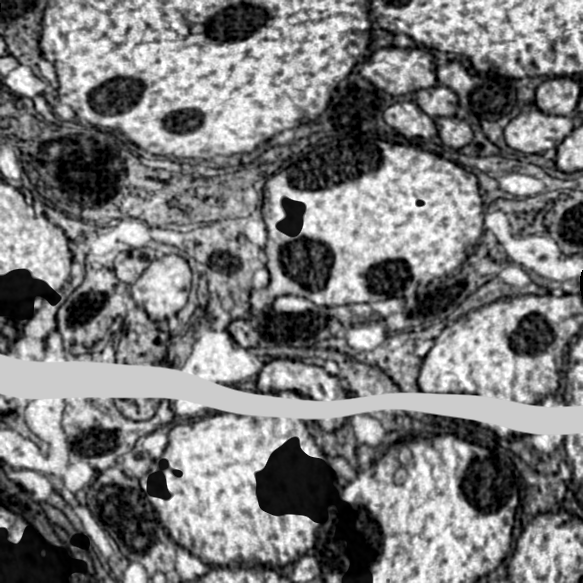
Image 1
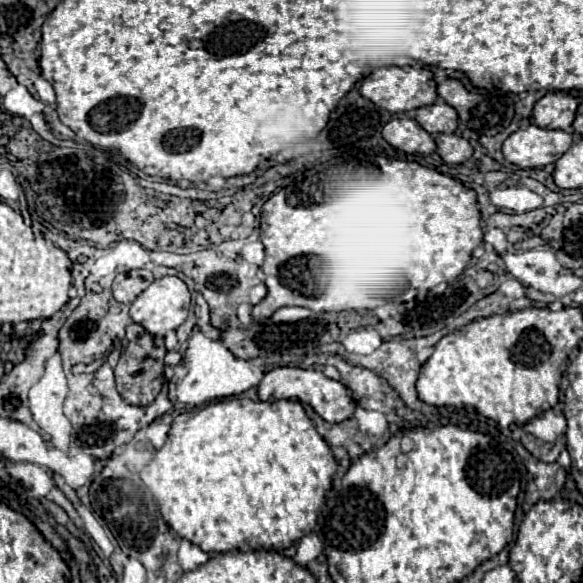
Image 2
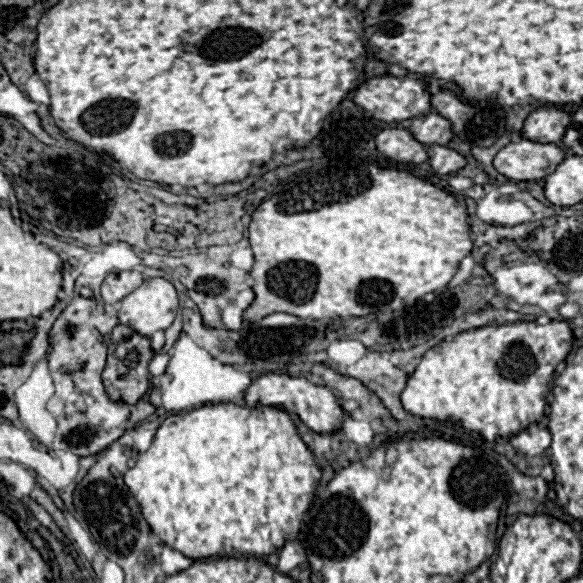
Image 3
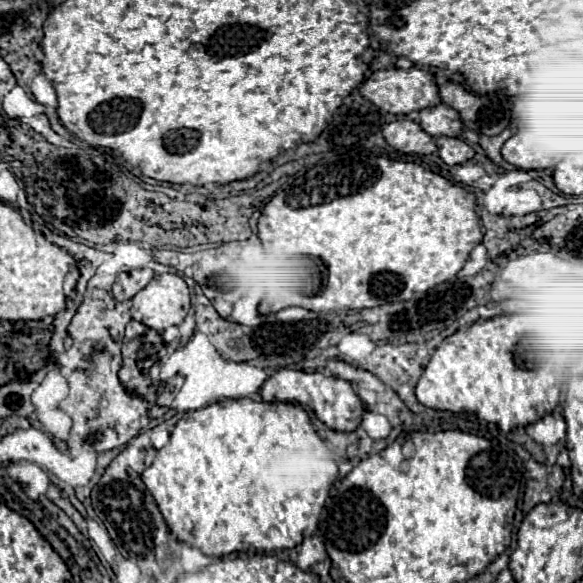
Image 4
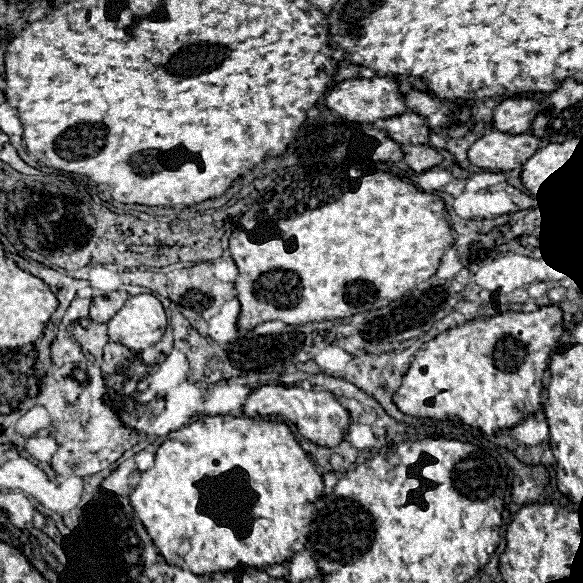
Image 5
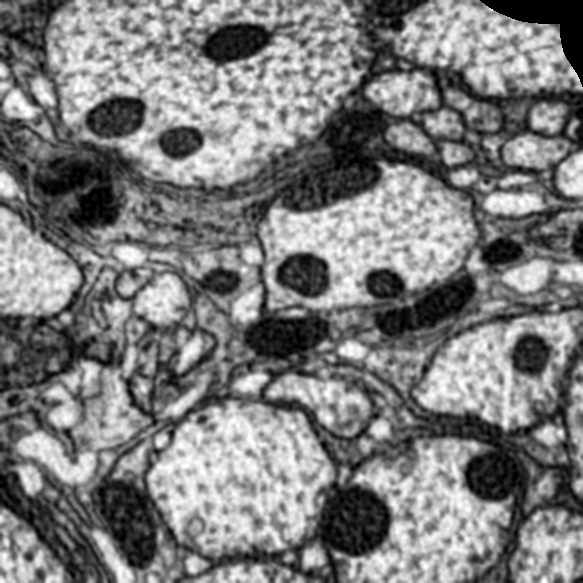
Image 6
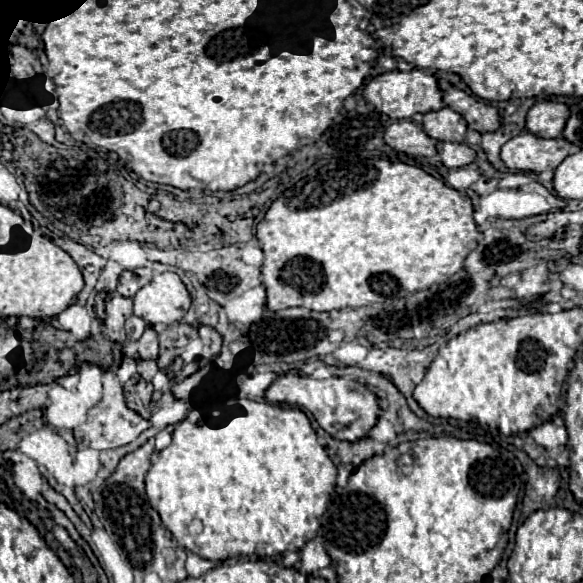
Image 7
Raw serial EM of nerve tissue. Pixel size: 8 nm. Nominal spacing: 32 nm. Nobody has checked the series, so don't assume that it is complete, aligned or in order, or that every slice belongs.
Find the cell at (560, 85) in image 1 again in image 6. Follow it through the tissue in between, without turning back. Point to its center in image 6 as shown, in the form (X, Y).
(548, 118)

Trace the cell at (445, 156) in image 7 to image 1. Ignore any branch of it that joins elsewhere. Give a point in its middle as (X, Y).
(454, 134)

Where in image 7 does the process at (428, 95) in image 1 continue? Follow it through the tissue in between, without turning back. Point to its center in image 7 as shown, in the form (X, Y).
(444, 125)

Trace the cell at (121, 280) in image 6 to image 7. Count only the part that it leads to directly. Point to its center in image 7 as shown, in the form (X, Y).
(131, 281)

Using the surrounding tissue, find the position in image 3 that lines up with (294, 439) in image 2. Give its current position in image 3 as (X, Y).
(278, 445)

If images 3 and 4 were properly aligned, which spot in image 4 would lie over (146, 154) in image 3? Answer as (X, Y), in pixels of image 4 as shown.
(154, 152)

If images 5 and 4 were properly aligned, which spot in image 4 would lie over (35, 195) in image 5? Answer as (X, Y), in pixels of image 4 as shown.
(66, 168)

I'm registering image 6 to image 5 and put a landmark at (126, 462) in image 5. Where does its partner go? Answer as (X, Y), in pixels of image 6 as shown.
(142, 439)

